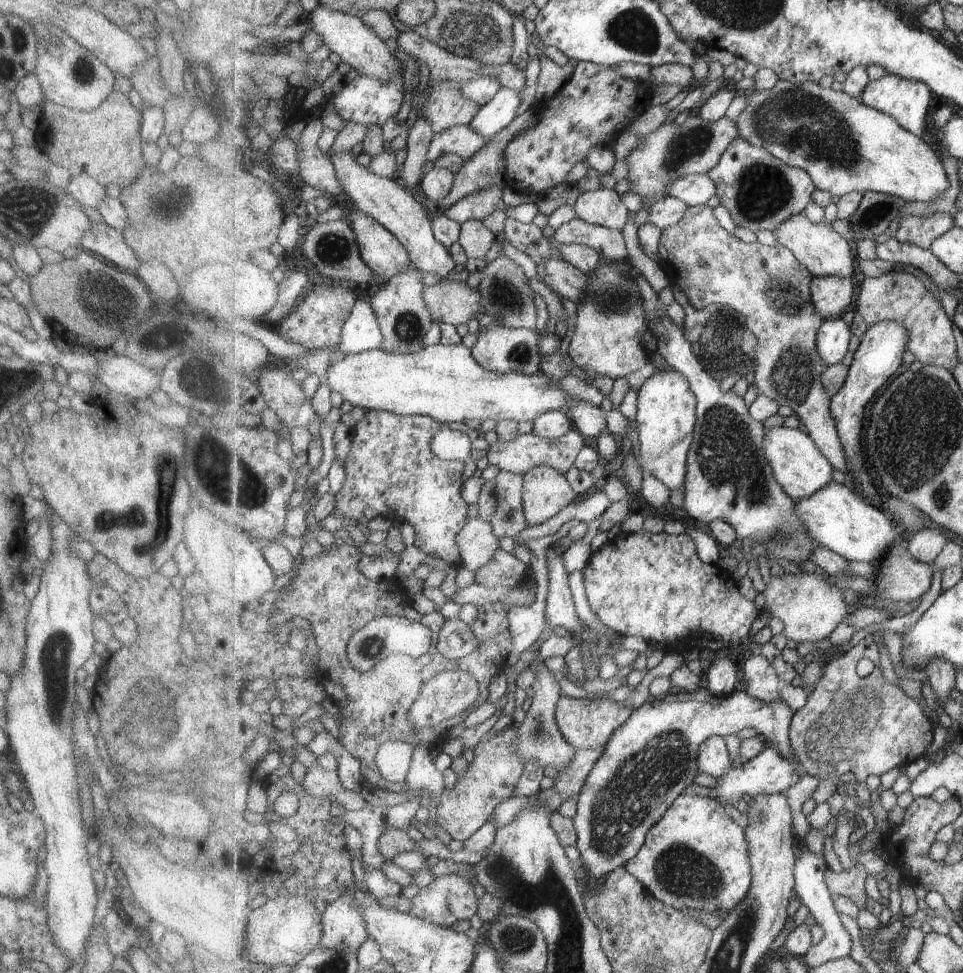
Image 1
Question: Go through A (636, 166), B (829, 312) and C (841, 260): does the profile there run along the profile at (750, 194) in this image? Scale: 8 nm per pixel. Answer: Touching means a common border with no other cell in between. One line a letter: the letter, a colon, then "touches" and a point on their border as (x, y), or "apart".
A: touches (722, 156)
B: apart
C: touches (786, 220)

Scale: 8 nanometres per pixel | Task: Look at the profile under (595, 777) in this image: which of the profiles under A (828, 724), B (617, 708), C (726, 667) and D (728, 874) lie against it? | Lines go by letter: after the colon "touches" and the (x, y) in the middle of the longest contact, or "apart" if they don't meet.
A: touches (790, 742)
B: touches (618, 728)
C: touches (718, 695)
D: touches (652, 827)

